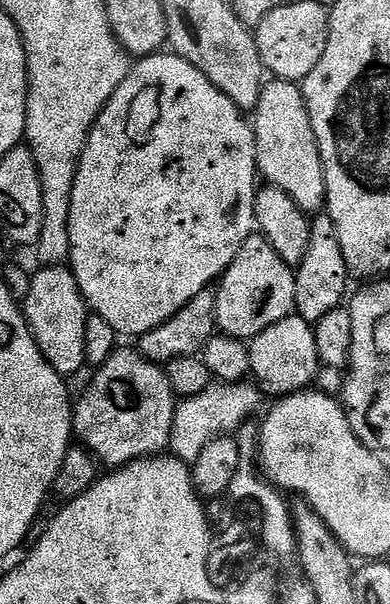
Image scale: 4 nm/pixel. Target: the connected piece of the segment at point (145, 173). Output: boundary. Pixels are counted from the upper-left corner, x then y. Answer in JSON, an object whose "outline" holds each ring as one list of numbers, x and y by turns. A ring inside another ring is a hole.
{"outline":[[157,53,145,55,131,64,126,81,114,89,114,97,102,109,96,123,88,133,84,152,80,155,80,164,76,170,76,180,72,190,70,205,70,269,76,274,80,292,84,301,95,314,101,315,121,336,139,337,158,329,178,309,182,309,198,293,209,290,219,280,238,257,238,249,257,230,256,192,258,190,258,168,256,166,256,132,253,124,246,120,245,112,216,88,211,81,190,61,175,53]]}

